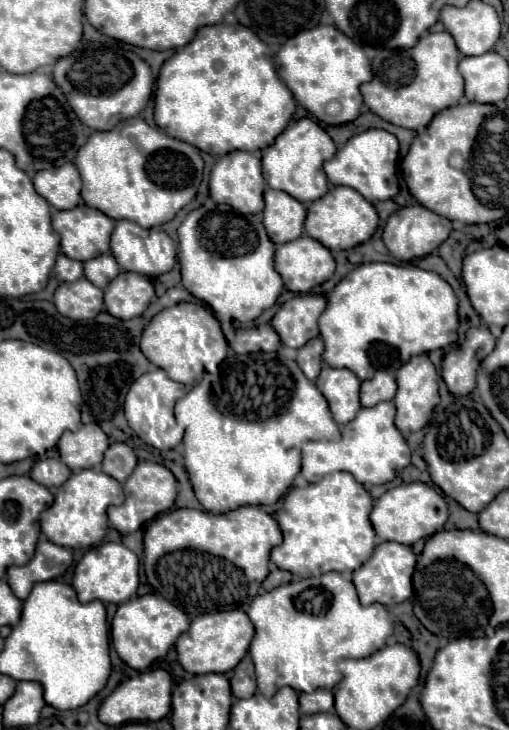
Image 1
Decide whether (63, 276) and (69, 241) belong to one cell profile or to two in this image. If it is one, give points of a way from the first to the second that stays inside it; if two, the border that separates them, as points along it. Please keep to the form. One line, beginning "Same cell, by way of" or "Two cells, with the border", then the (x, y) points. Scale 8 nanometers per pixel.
Two cells, with the border (60, 252), (64, 253), (66, 256), (68, 256), (68, 258), (72, 258), (72, 260), (79, 260), (83, 263)

